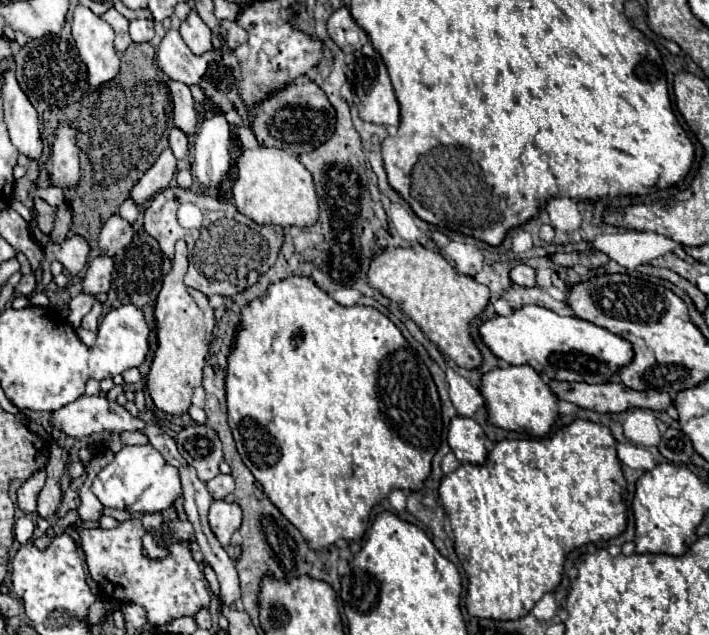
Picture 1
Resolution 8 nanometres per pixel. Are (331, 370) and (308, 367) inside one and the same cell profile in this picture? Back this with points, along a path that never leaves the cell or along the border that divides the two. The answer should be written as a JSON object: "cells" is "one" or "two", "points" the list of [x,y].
{"cells":"one","points":[[322,358]]}

